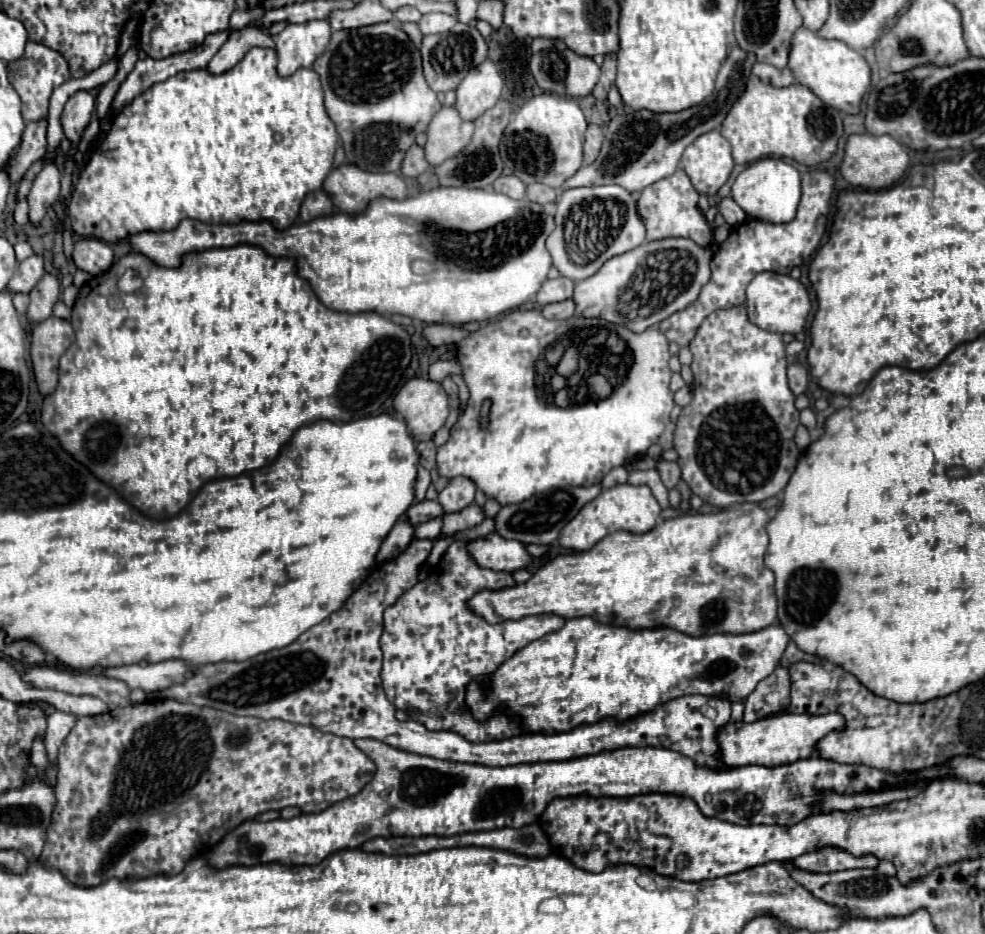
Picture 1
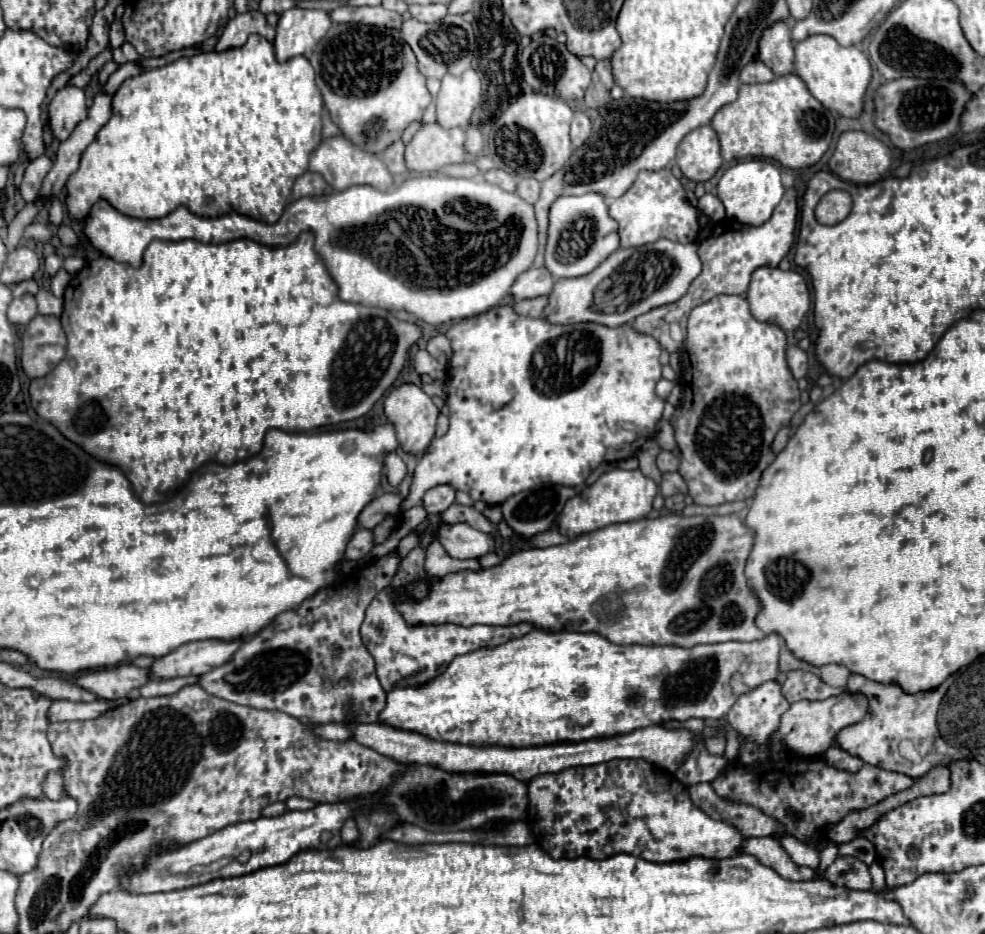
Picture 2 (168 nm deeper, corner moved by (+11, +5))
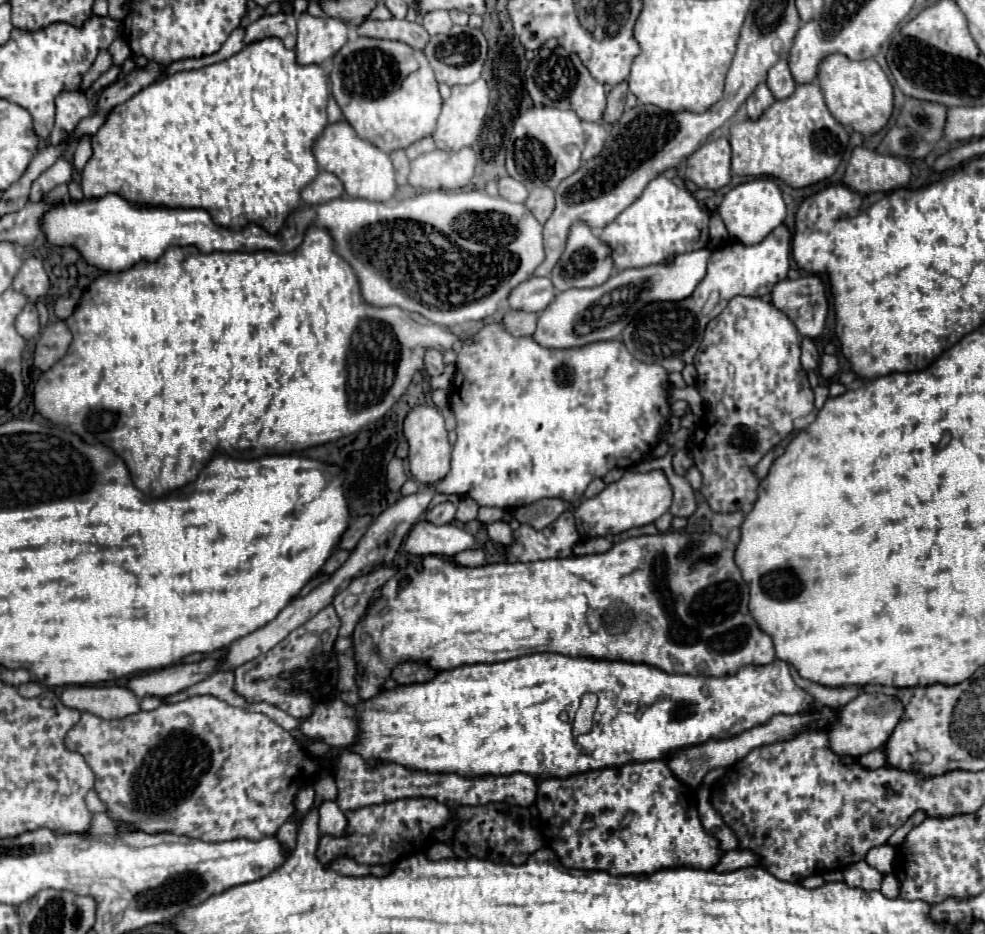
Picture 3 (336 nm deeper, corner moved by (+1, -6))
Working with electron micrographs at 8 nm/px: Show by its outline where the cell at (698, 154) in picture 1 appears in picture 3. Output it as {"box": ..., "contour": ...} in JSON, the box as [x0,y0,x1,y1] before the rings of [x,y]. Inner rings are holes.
{"box":[686,138,730,190],"contour":[[[712,138],[686,160],[686,180],[706,190],[718,190],[730,182],[730,142]]]}

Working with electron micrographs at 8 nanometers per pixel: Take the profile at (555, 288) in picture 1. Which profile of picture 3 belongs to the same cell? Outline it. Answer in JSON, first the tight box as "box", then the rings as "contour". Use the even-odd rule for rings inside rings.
{"box":[508,276,554,312],"contour":[[[532,276],[530,280],[518,284],[514,292],[508,296],[508,304],[512,310],[524,312],[542,312],[554,300],[554,286],[550,278]]]}

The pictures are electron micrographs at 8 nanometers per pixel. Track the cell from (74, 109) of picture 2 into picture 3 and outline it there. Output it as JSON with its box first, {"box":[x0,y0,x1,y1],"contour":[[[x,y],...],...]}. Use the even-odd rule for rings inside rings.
{"box":[50,92,90,140],"contour":[[[62,92],[56,100],[56,122],[50,140],[66,140],[68,132],[74,130],[74,126],[90,116],[90,104],[82,92]]]}

